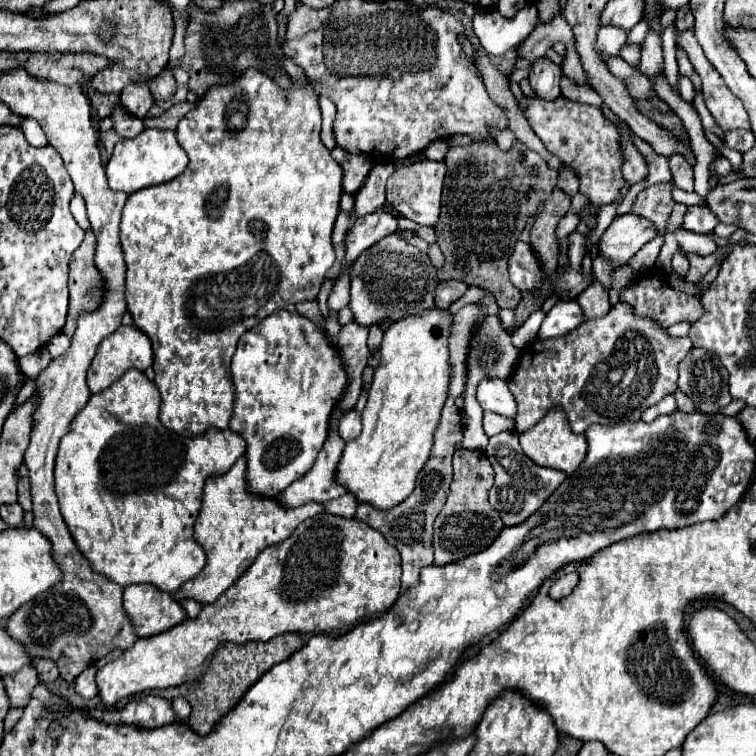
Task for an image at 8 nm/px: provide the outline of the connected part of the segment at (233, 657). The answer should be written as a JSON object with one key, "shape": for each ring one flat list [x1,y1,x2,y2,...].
{"shape":[[280,634,268,642,220,644,218,650,214,652,210,668,200,680,174,688,174,696,184,696,192,704,188,726,198,734,208,734,214,728,214,724,242,700,242,696,248,692,252,684,256,684,256,680,260,680,272,666,276,666,278,662,284,662,300,648,302,648,302,638,298,634]]}

